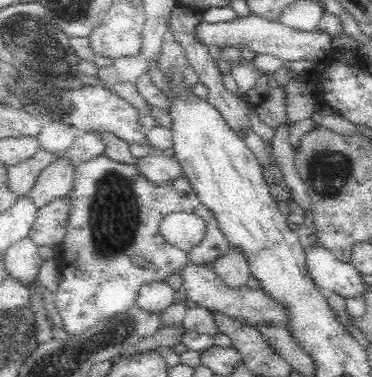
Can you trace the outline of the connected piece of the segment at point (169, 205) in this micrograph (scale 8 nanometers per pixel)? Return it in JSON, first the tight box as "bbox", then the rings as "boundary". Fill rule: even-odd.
{"bbox":[54,153,231,335],"boundary":[[[103,153],[75,167],[75,180],[71,189],[70,221],[62,244],[62,265],[60,280],[54,295],[56,308],[62,319],[63,329],[68,335],[78,335],[90,329],[97,321],[124,313],[135,305],[140,287],[152,281],[163,281],[176,274],[187,264],[214,262],[230,251],[231,246],[220,232],[216,218],[198,199],[196,192],[184,175],[156,186],[139,173],[132,163],[120,163],[106,157]],[[184,211],[194,213],[203,219],[207,233],[191,251],[180,250],[166,242],[159,231],[159,224],[166,215]]]}

